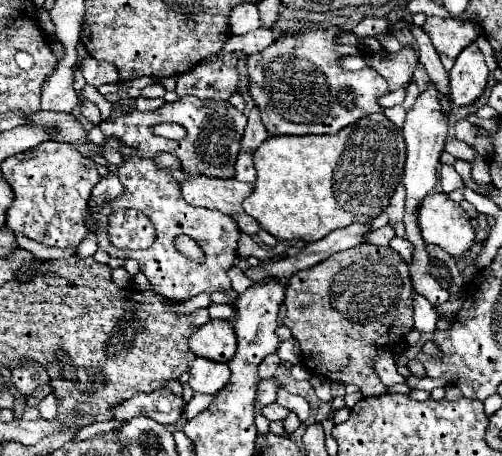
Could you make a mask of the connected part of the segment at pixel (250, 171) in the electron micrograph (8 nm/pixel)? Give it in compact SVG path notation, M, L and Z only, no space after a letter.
M242 152L236 160L236 166L234 166L234 178L240 180L240 182L248 182L248 184L254 184L256 180L256 170L254 170L254 164L252 164L252 152Z

